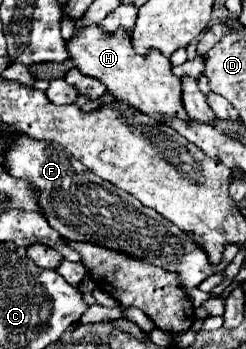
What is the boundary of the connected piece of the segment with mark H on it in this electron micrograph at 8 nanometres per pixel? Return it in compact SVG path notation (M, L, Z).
M98 24L76 28L74 36L68 40L66 50L74 68L86 76L102 80L102 84L122 102L134 106L136 110L150 114L154 120L164 122L166 116L176 116L186 120L186 110L182 108L182 88L180 78L172 74L172 64L158 50L148 50L146 54L136 54L128 34L120 28L114 34L104 32Z

